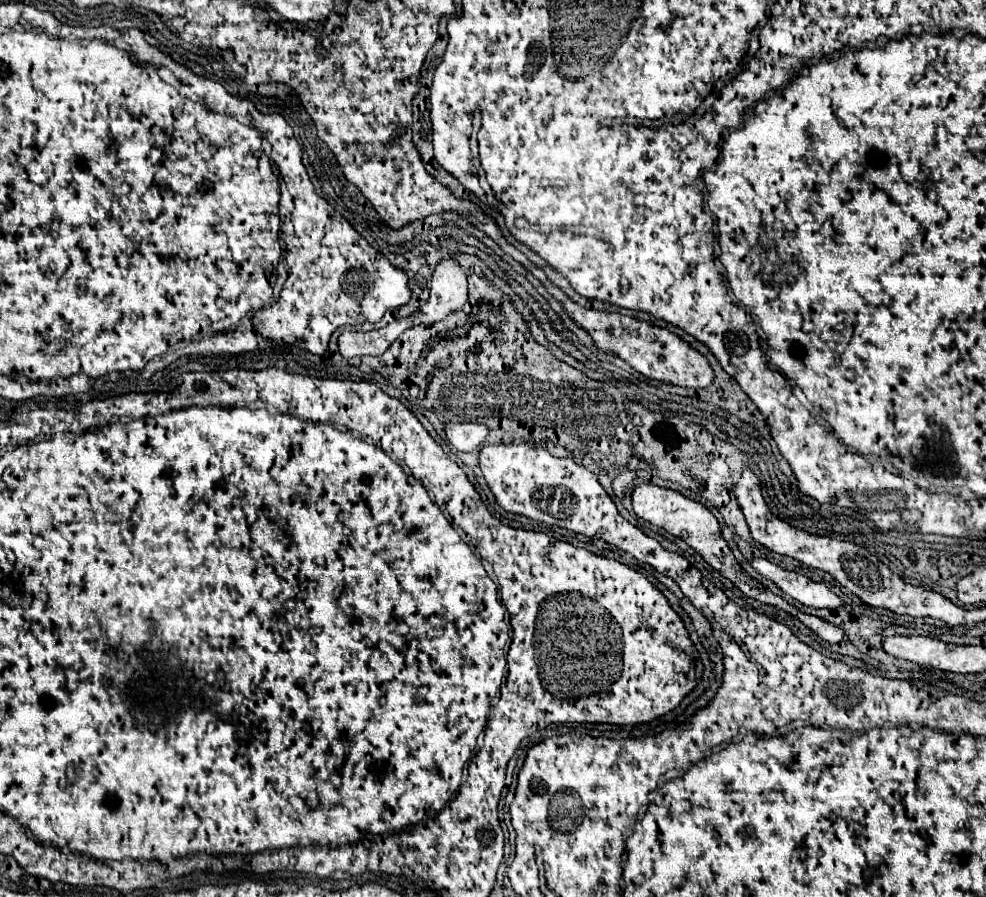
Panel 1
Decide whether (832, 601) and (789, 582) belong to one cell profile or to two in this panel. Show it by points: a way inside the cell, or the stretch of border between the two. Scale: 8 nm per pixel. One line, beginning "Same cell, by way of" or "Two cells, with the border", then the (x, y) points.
Same cell, by way of (810, 591)

